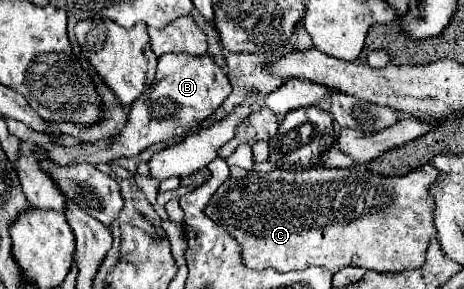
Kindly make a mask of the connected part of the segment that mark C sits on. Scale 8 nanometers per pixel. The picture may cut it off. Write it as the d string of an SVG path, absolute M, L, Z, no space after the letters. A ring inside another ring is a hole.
M424 164L406 176L400 178L384 178L378 174L368 172L364 166L360 168L308 168L308 170L272 170L272 172L248 172L244 178L228 178L210 198L208 206L204 208L204 214L222 226L236 242L240 242L240 256L242 264L250 270L264 270L264 268L274 268L278 272L290 272L290 270L306 270L310 266L320 266L328 268L330 272L338 272L344 266L362 266L366 270L376 270L376 272L402 272L410 268L418 268L424 262L426 248L430 244L430 238L434 238L434 226L432 226L432 212L434 212L434 202L432 196L428 194L430 182L436 180L436 168L432 164Z

